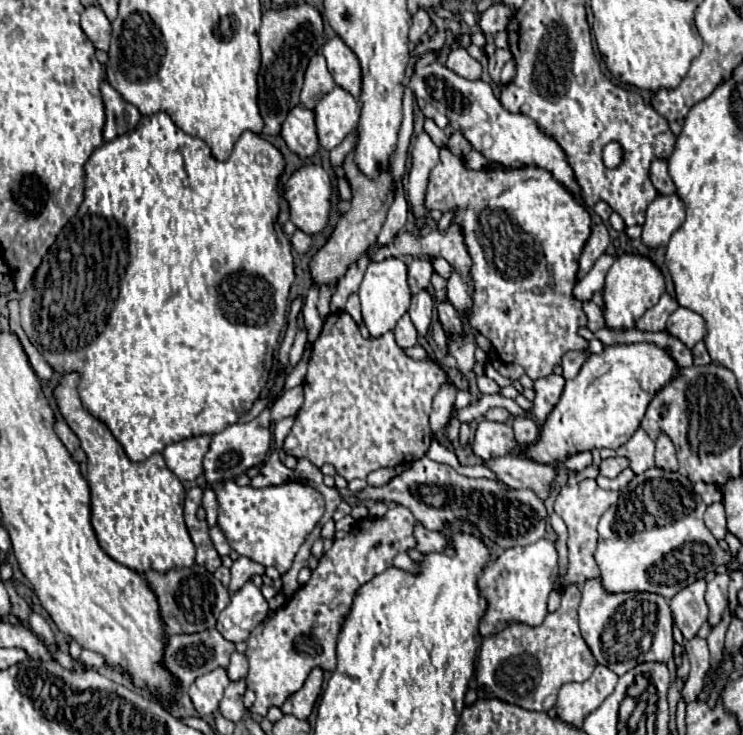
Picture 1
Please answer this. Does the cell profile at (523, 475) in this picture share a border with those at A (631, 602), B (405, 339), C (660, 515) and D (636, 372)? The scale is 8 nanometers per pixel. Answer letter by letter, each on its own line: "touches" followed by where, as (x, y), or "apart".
A: apart
B: apart
C: apart
D: touches (539, 462)

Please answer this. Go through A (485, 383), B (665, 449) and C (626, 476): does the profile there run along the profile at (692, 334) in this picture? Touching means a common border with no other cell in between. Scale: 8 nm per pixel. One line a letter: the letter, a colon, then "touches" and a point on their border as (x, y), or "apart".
A: apart
B: apart
C: apart

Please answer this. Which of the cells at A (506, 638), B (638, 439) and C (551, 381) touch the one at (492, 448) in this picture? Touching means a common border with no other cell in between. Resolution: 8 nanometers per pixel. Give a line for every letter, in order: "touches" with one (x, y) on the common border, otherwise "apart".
A: apart
B: apart
C: apart

